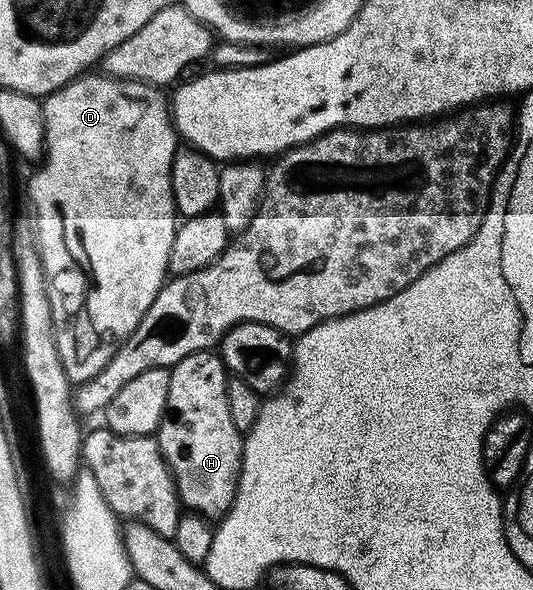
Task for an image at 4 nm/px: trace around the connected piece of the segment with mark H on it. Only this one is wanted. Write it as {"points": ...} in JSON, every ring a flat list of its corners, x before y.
{"points":[[200,350,183,358,171,367,167,418,158,431,160,451,172,471,179,505,209,520,225,517,234,504,244,463,244,438,230,416,229,381,230,371,219,353]]}

